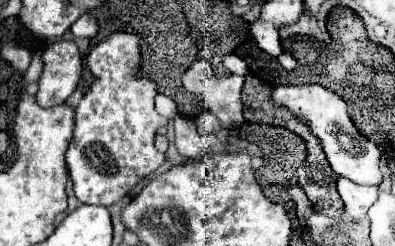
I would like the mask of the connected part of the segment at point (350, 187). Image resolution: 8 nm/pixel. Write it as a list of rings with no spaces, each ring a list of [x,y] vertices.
[[[344,177],[338,179],[338,193],[340,193],[344,207],[346,207],[346,213],[350,217],[364,217],[366,211],[378,199],[378,187],[356,185],[356,183],[352,183],[350,179],[344,179]]]

